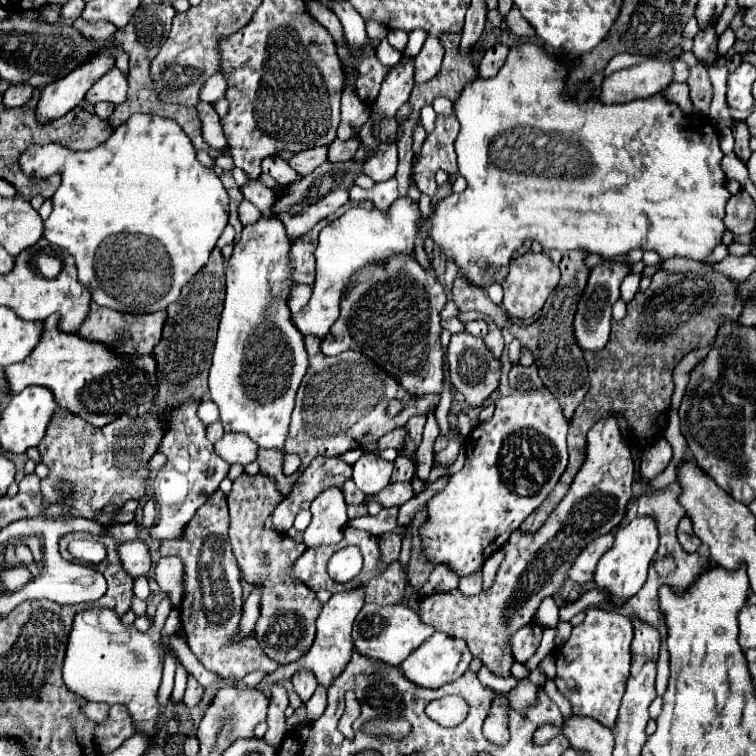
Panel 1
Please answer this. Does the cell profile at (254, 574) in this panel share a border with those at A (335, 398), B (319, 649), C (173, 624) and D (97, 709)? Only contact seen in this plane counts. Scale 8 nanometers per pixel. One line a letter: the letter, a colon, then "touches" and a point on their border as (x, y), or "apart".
A: touches (275, 480)
B: touches (312, 642)
C: apart
D: apart

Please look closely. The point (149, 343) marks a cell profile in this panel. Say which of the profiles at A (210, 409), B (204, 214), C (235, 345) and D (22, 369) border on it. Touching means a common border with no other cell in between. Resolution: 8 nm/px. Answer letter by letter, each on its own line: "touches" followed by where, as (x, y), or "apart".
A: apart
B: touches (125, 311)
C: apart
D: touches (111, 347)

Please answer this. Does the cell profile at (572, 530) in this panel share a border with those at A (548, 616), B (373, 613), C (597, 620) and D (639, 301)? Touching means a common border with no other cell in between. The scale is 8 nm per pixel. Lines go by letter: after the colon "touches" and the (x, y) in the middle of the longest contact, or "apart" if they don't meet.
A: touches (540, 604)
B: touches (425, 621)
C: apart
D: touches (572, 480)

